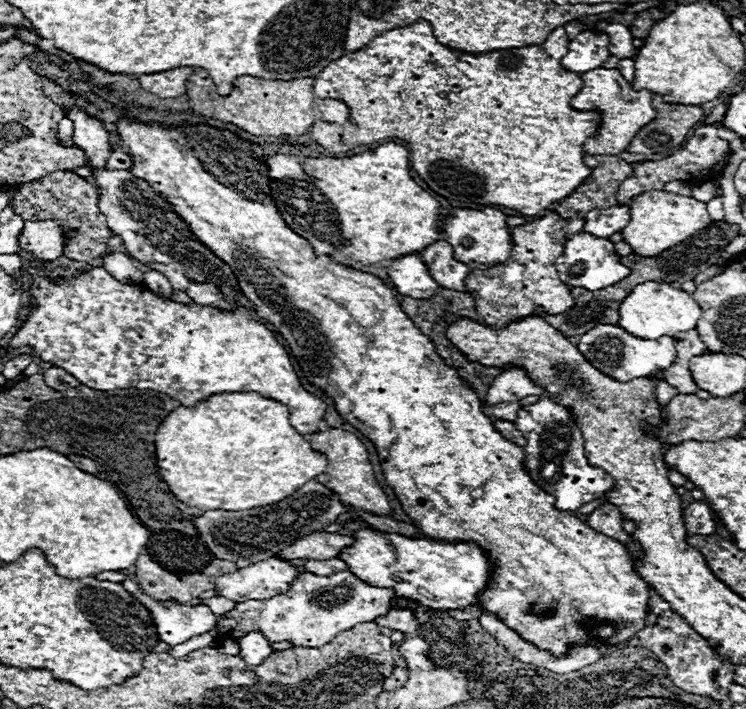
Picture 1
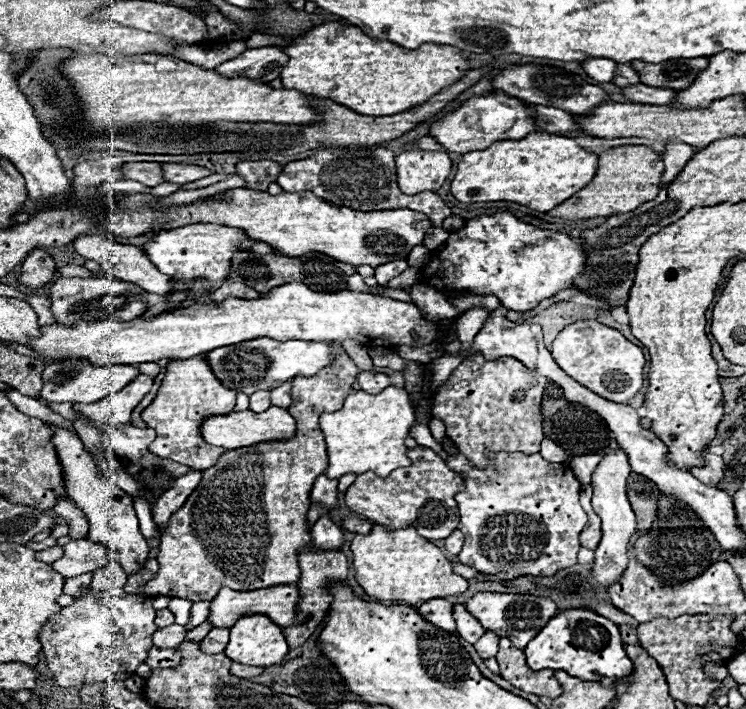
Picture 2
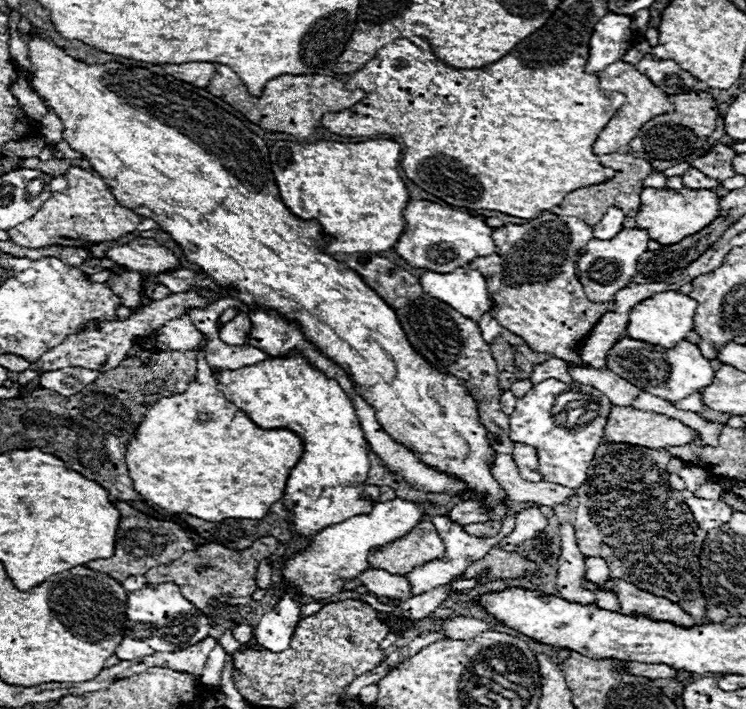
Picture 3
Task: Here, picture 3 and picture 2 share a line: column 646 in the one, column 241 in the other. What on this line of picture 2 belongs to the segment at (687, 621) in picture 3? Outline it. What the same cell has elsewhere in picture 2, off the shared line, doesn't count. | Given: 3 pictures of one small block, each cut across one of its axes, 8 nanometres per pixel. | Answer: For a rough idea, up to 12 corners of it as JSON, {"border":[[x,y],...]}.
{"border":[[298,586],[236,592],[220,588],[208,622],[230,628],[264,614],[292,626]]}

